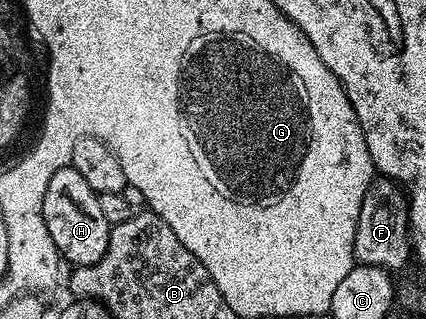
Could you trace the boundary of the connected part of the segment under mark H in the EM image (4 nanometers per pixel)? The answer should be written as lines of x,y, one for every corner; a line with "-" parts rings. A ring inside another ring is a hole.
71,166
53,172
53,180
49,180
49,188
45,188
43,201
45,224
49,228
49,236
53,236
53,244
57,244
60,255
71,261
72,267
97,264
105,250
109,248
111,223
105,220
101,212
99,195

